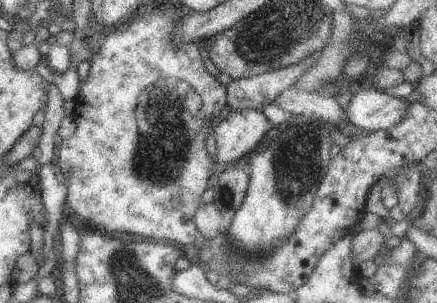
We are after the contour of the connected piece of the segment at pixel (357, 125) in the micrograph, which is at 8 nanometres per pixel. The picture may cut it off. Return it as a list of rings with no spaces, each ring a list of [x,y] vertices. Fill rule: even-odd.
[[[366,86],[352,89],[348,106],[343,108],[351,129],[375,132],[397,124],[410,104],[404,98],[396,98]]]

